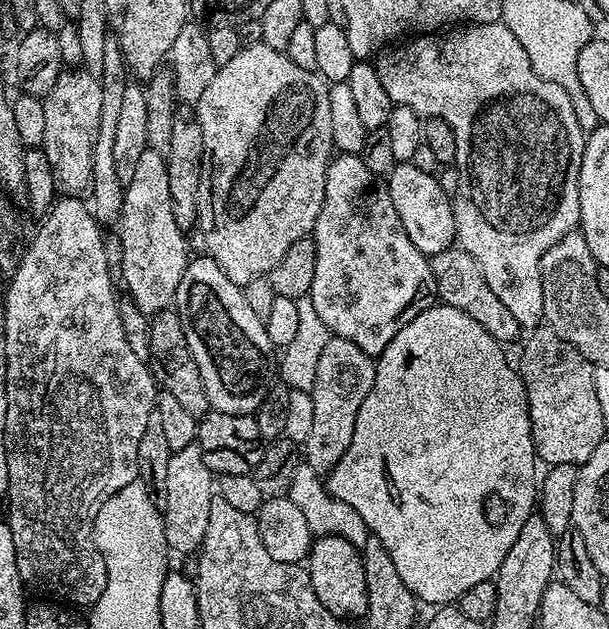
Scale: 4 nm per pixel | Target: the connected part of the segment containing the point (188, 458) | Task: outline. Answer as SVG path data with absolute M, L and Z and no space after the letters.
M198 442L171 453L163 492L165 509L161 514L168 552L194 556L205 541L205 529L209 526L209 505L213 498L213 476L205 465L205 457Z

